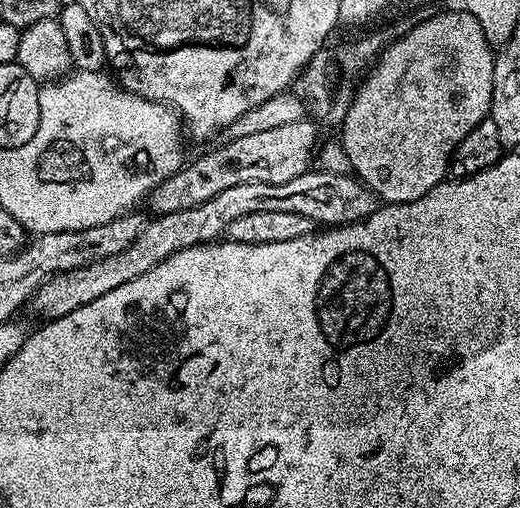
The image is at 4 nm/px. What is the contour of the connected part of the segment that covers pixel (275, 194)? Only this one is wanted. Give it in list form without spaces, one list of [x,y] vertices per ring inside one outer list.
[[[319,168],[294,180],[286,180],[286,184],[238,184],[234,188],[226,188],[226,192],[218,192],[218,196],[206,200],[206,204],[198,204],[198,208],[149,217],[138,240],[130,244],[130,248],[101,262],[86,264],[65,274],[55,274],[38,287],[30,299],[30,306],[40,310],[41,319],[44,320],[66,316],[74,312],[74,308],[82,308],[82,304],[90,304],[90,300],[106,296],[106,292],[121,284],[138,280],[142,272],[150,272],[150,268],[162,264],[162,260],[174,256],[174,252],[182,252],[182,248],[194,248],[203,242],[217,241],[227,235],[234,220],[250,212],[298,212],[312,219],[313,223],[331,228],[361,222],[370,217],[377,206],[377,196],[358,177],[331,174]]]

